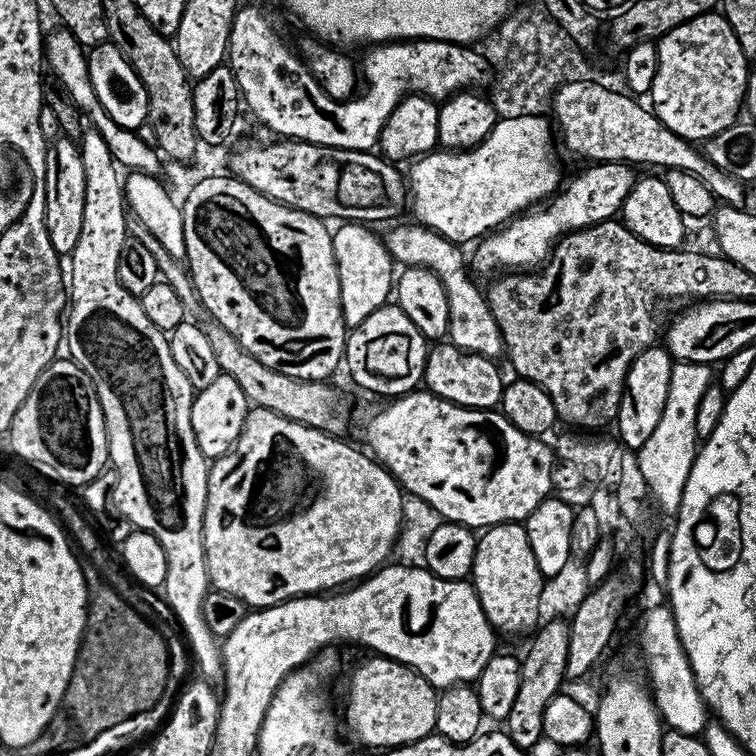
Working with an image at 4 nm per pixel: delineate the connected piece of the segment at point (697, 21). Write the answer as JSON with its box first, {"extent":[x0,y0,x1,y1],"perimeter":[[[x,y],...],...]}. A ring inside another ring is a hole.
{"extent":[650,10,750,142],"perimeter":[[[713,10],[698,18],[690,18],[690,22],[682,22],[682,26],[674,26],[674,30],[660,37],[656,49],[658,74],[654,74],[650,107],[669,130],[686,141],[703,142],[713,140],[715,136],[722,134],[722,130],[737,123],[739,116],[736,115],[745,107],[744,95],[748,92],[750,59],[743,52],[739,38],[726,17]]]}

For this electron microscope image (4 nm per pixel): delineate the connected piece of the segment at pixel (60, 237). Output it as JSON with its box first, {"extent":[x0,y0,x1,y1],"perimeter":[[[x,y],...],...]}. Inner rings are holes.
{"extent":[42,138,86,257],"perimeter":[[[56,138],[45,147],[42,183],[46,194],[46,230],[50,234],[50,246],[61,257],[71,257],[78,246],[78,234],[82,234],[82,218],[86,206],[86,170],[82,170],[82,154],[77,141]]]}

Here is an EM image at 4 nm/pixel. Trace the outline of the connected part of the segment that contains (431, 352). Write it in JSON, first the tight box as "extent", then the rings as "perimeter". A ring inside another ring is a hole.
{"extent":[422,342,506,412],"perimeter":[[[436,342],[429,347],[422,384],[446,402],[487,412],[499,405],[506,383],[506,376],[496,364],[499,363],[491,356],[467,352],[451,342]]]}

